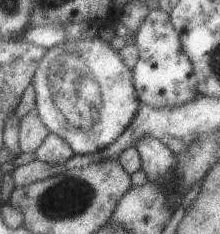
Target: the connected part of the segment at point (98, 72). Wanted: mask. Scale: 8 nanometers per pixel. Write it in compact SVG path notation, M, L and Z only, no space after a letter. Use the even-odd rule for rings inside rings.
M101 32L96 37L50 47L33 78L36 92L35 111L42 117L51 132L67 140L78 155L94 154L115 143L136 118L141 102L133 69L128 67L122 54L103 35Z

